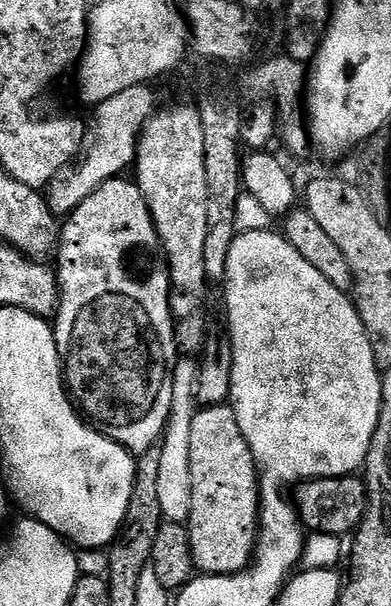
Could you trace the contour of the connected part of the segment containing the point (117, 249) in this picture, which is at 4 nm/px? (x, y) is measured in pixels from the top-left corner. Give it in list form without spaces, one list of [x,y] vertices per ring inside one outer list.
[[[113,179],[102,183],[73,213],[67,214],[65,221],[68,222],[60,225],[60,240],[54,254],[54,262],[56,261],[57,265],[55,265],[56,281],[60,285],[60,301],[56,304],[54,314],[54,332],[66,388],[71,400],[78,406],[79,412],[99,429],[102,435],[106,435],[129,453],[139,455],[153,448],[163,438],[171,411],[172,375],[178,351],[176,351],[176,333],[172,330],[174,316],[169,305],[168,262],[165,260],[164,250],[160,246],[159,235],[156,233],[155,223],[152,222],[142,191],[137,187],[135,180],[124,180]]]

